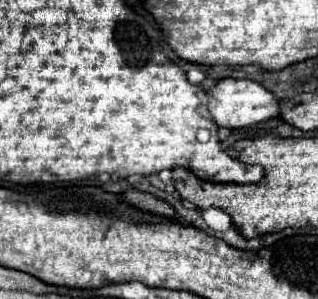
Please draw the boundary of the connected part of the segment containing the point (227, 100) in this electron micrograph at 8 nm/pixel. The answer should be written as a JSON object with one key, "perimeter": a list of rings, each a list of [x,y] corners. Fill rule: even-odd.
{"perimeter":[[[224,77],[214,87],[210,87],[206,93],[208,93],[208,111],[218,127],[240,129],[240,127],[268,121],[272,117],[278,117],[278,113],[280,113],[278,99],[270,91],[266,91],[262,85],[258,85],[250,79]]]}

